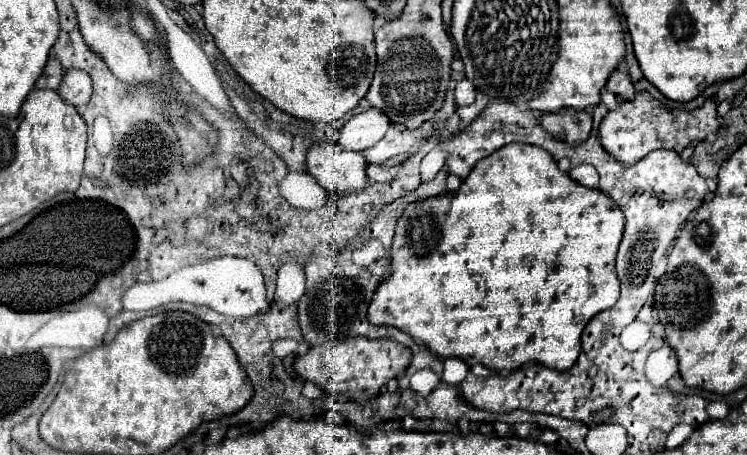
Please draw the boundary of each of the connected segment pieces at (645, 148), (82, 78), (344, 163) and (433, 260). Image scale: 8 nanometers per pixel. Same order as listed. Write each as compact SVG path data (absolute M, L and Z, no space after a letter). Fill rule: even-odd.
M648 93L636 95L634 101L622 101L618 99L620 107L610 111L602 125L600 125L600 143L612 155L616 161L620 161L624 167L634 165L640 161L644 155L656 149L684 149L692 141L704 141L710 133L716 133L720 127L718 115L716 115L716 101L708 99L702 107L694 111L684 111L676 109L676 115L666 109L660 101L650 97ZM632 121L632 123L630 123Z
M80 69L66 71L58 91L60 91L60 97L66 103L72 103L74 107L80 107L80 105L90 101L92 79L90 79L90 75L86 71L80 71Z
M312 143L306 169L326 189L334 193L352 193L366 187L366 159L362 153L348 151L340 143Z
M510 143L508 147L500 147L488 159L480 159L472 169L472 175L462 181L458 191L446 191L438 197L420 199L416 203L408 203L404 207L398 223L396 233L390 249L390 269L392 273L380 281L378 289L368 307L368 321L374 325L392 325L402 329L404 333L412 335L414 339L422 339L424 345L440 359L460 357L468 367L480 363L484 367L500 369L518 369L526 361L542 363L556 371L568 371L578 355L580 355L580 335L586 323L600 311L610 309L620 295L620 281L616 277L614 259L618 251L618 243L624 229L624 215L616 201L604 195L600 189L590 189L574 181L566 171L560 171L552 155L542 147L530 143Z

